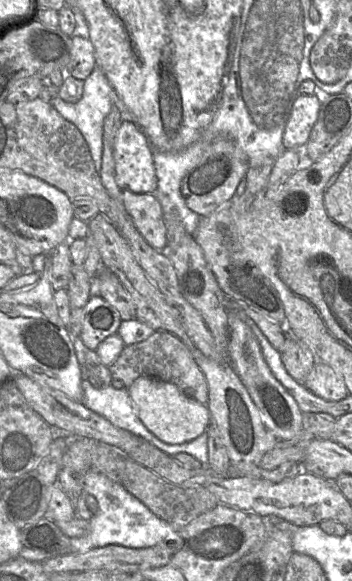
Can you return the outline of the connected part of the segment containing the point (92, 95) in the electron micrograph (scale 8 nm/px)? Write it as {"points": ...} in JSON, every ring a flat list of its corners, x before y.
{"points":[[95,66,91,74,84,80,83,95,78,102,68,103,60,97,54,97,51,105,68,121,73,123,86,140,92,155,96,171,100,174,103,156,103,127,106,117,116,105,120,110,122,121,134,122,133,115,125,108,117,97,112,85,101,69]]}

